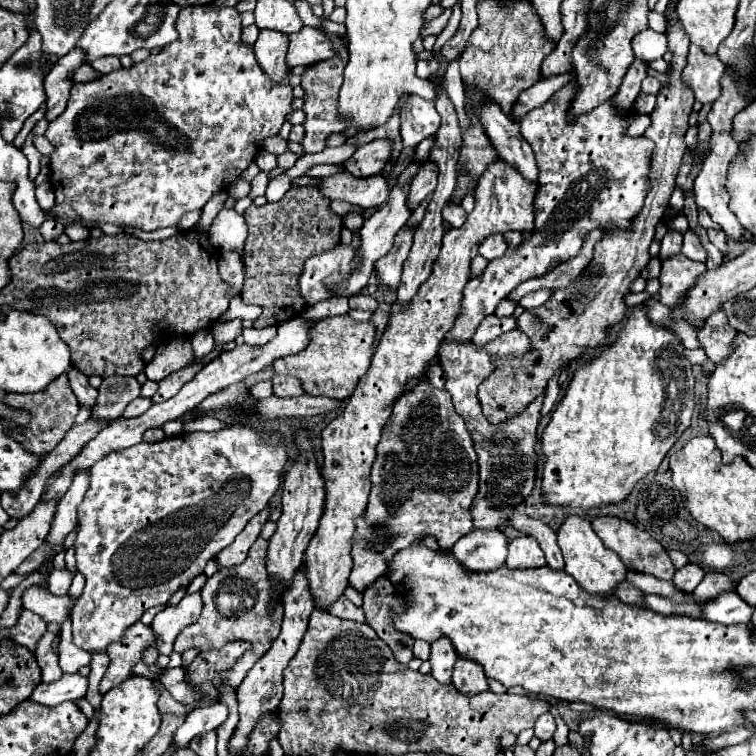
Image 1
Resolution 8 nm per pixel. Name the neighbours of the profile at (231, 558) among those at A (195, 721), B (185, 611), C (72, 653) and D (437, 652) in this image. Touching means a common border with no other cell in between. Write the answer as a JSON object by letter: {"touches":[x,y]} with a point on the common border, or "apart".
{"A":"apart","B":"apart","C":"apart","D":"apart"}

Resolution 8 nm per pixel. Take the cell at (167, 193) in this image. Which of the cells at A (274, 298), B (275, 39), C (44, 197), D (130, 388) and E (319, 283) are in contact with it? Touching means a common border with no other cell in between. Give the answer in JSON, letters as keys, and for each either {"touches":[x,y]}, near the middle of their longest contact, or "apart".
{"A":"apart","B":{"touches":[263,69]},"C":{"touches":[53,196]},"D":"apart","E":"apart"}

